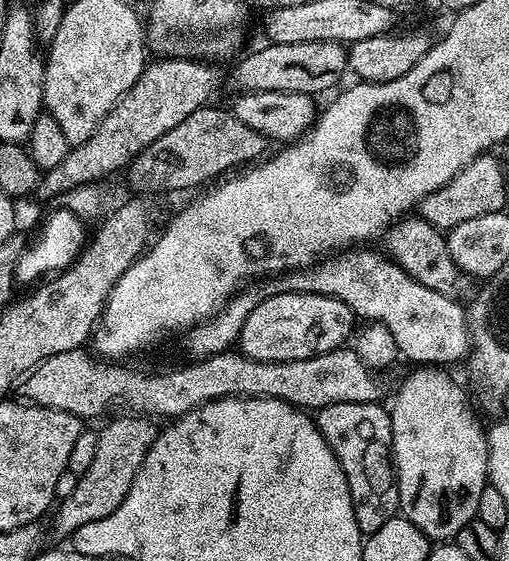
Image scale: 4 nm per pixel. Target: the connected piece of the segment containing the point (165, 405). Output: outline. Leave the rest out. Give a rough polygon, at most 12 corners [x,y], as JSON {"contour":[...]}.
{"contour":[[349,346],[263,362],[226,350],[144,376],[63,350],[28,403],[89,422],[112,404],[176,418],[228,396],[306,410],[378,399]]}

